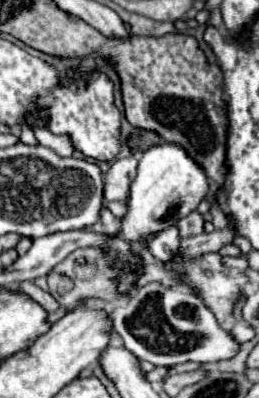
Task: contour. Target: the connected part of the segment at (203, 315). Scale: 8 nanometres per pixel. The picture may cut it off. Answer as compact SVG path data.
M147 283L137 287L121 301L121 305L109 303L109 313L113 313L113 329L125 339L125 349L129 349L137 359L149 361L157 367L185 361L195 361L199 365L225 361L235 357L241 347L235 337L219 325L203 299L183 287Z

